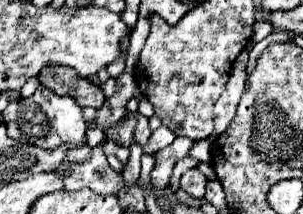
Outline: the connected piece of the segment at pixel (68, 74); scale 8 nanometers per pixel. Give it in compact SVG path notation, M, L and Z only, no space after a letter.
M47 65L39 71L37 79L43 87L51 89L53 93L77 99L81 107L101 109L105 103L105 95L101 87L93 85L89 79L79 77L73 69L65 65Z

